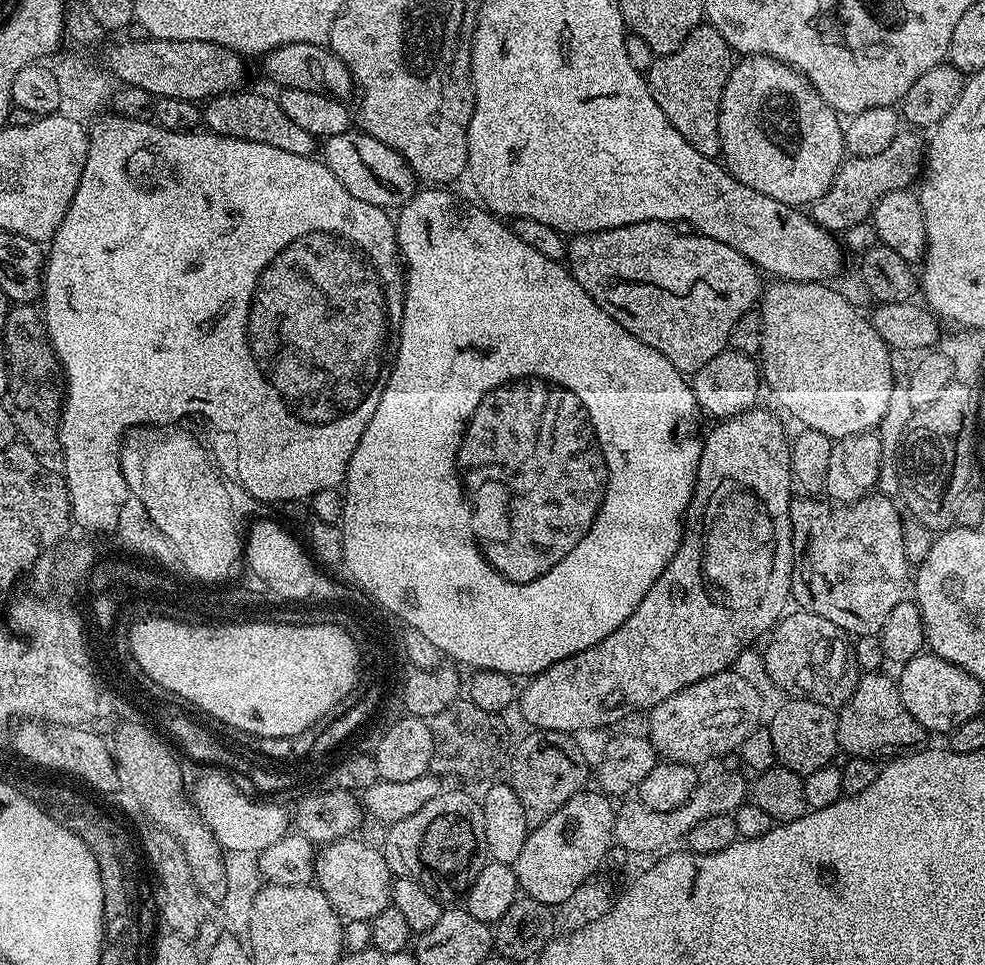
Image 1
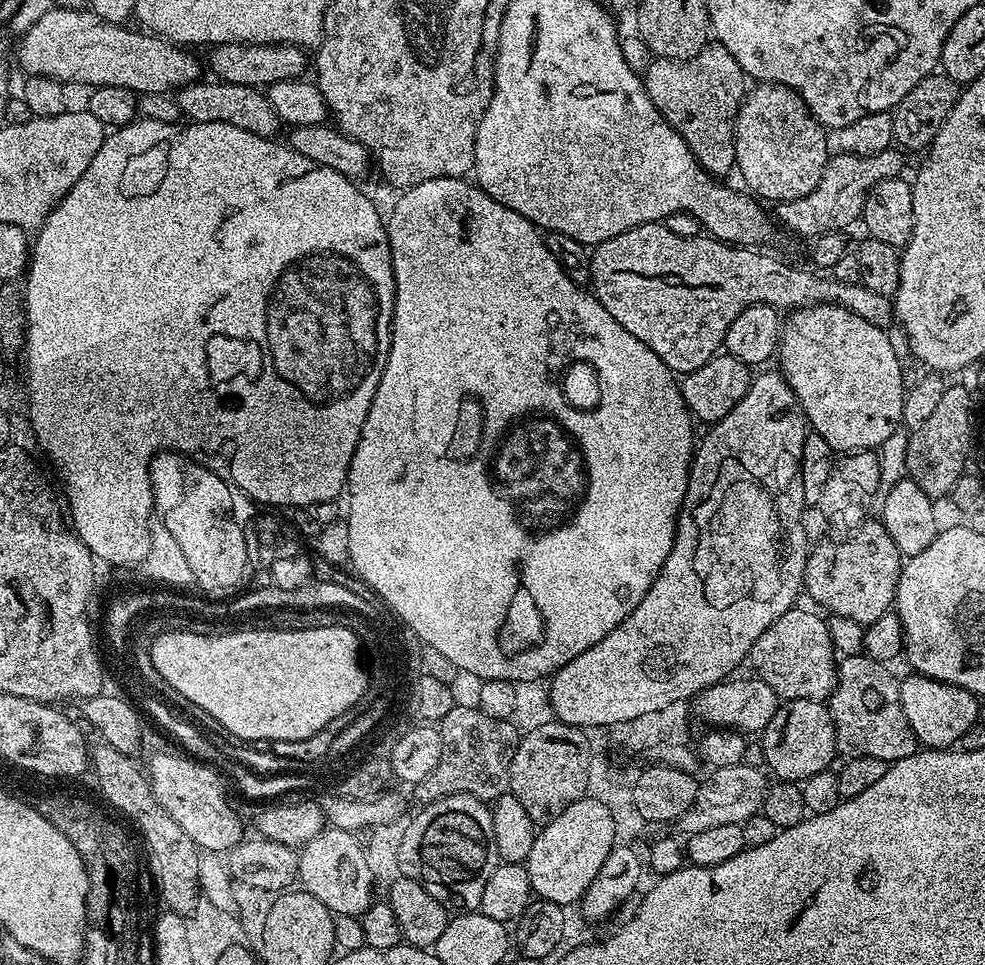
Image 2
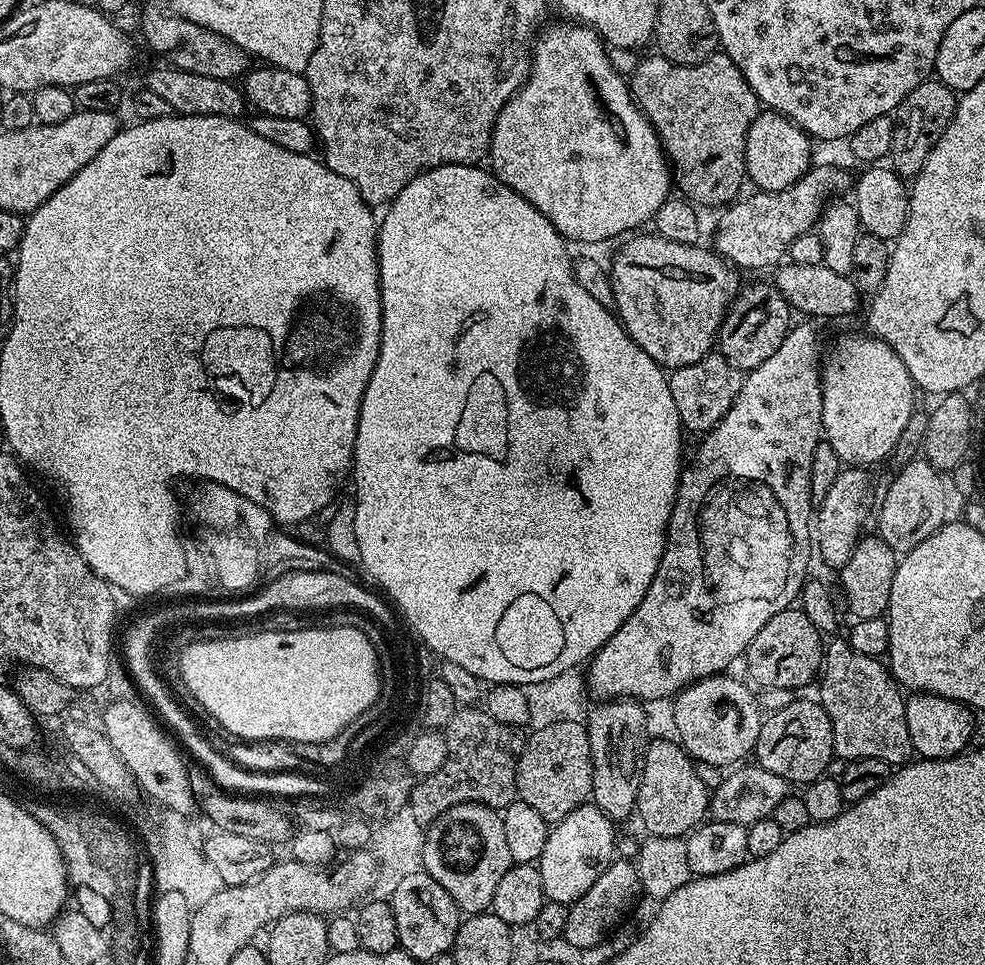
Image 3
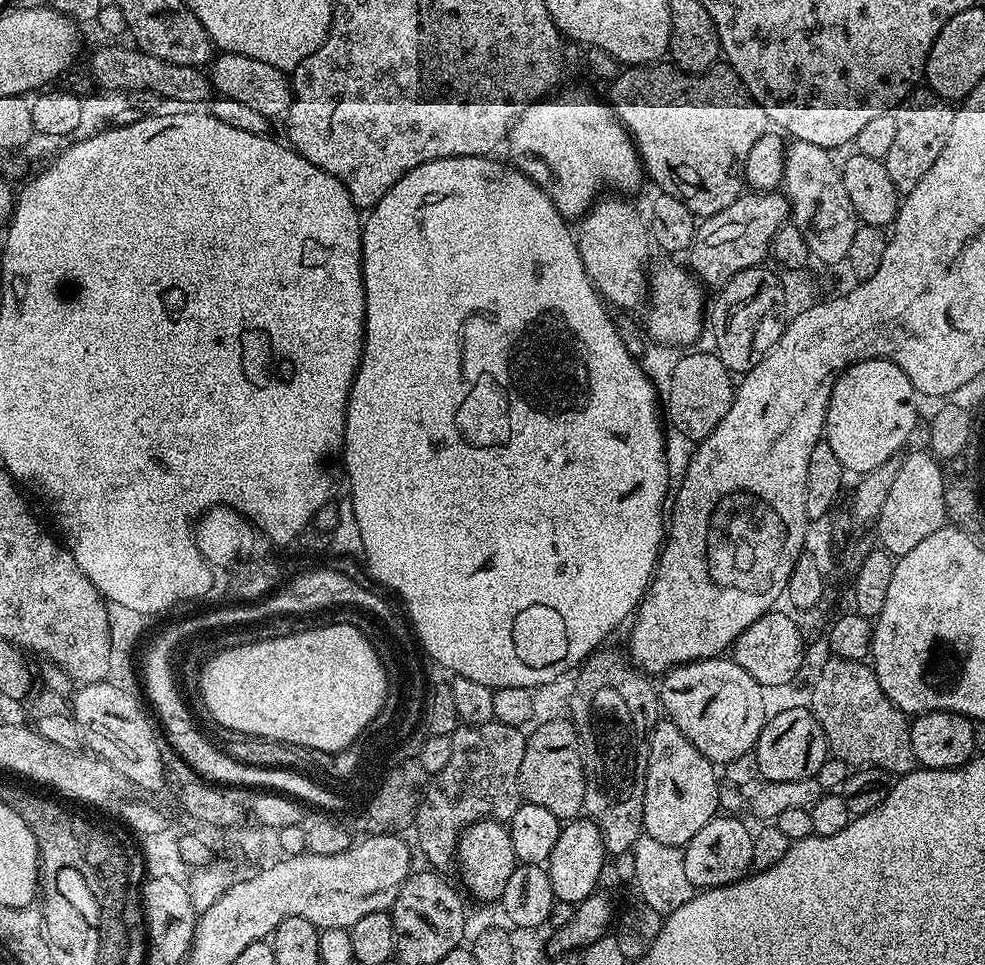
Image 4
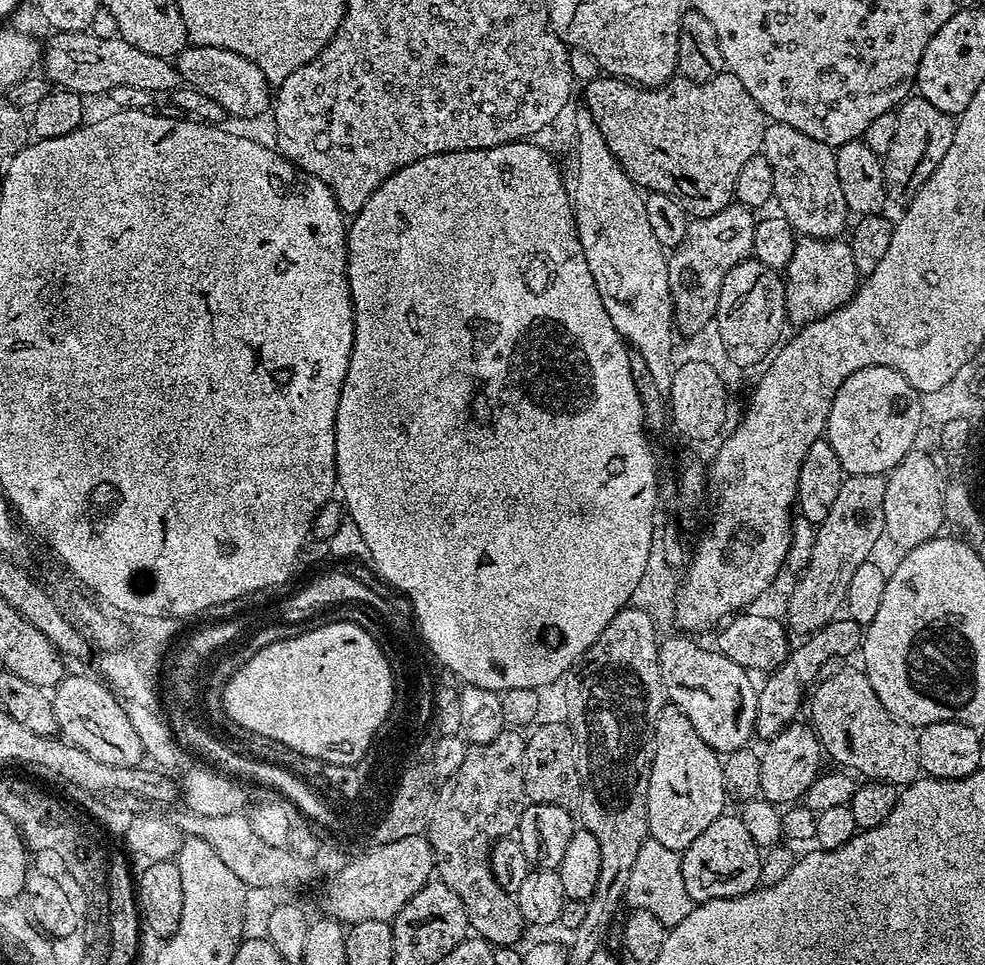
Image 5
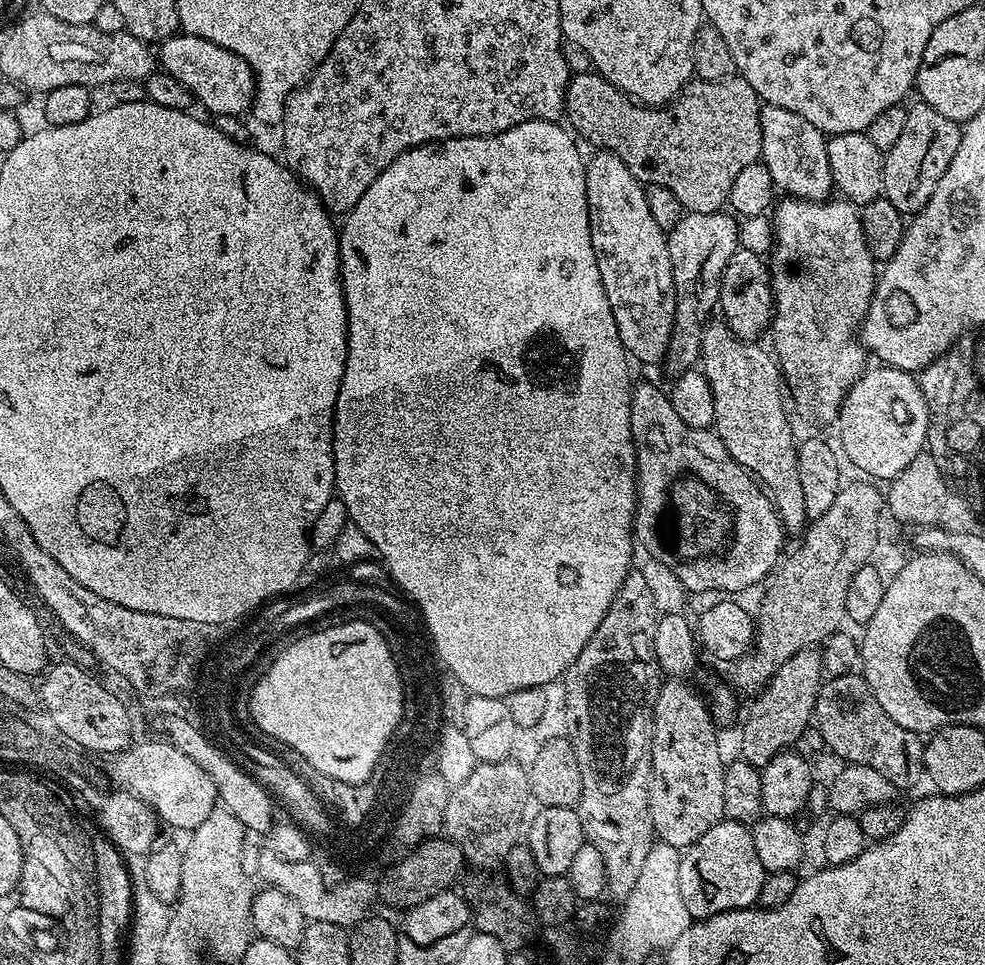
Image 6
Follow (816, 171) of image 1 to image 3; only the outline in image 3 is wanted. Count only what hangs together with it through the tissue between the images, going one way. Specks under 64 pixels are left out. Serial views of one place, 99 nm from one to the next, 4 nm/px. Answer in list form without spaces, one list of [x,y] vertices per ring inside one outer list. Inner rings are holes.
[[[771,110],[761,111],[750,126],[746,134],[746,162],[744,170],[749,181],[756,183],[755,187],[762,192],[777,192],[786,190],[794,182],[798,182],[808,173],[810,165],[813,163],[812,152],[808,149],[810,137],[807,132],[803,132],[794,121],[788,120],[780,112]]]

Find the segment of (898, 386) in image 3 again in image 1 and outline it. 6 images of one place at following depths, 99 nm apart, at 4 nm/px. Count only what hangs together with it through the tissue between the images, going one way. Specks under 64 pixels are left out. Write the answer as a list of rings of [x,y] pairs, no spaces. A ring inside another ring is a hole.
[[[779,278],[773,279],[771,283],[769,288],[767,285],[763,289],[758,301],[758,311],[762,322],[762,346],[758,353],[758,363],[762,369],[762,380],[767,391],[768,388],[772,391],[773,398],[797,420],[797,425],[810,430],[818,430],[821,434],[829,436],[834,442],[850,435],[862,435],[863,432],[871,433],[876,430],[885,417],[886,410],[889,409],[890,398],[894,391],[894,385],[892,385],[893,353],[888,344],[882,342],[882,338],[878,338],[871,319],[861,309],[850,306],[850,302],[846,302],[846,298],[842,298],[842,294],[838,294],[838,290],[831,283],[815,280],[781,280]]]

